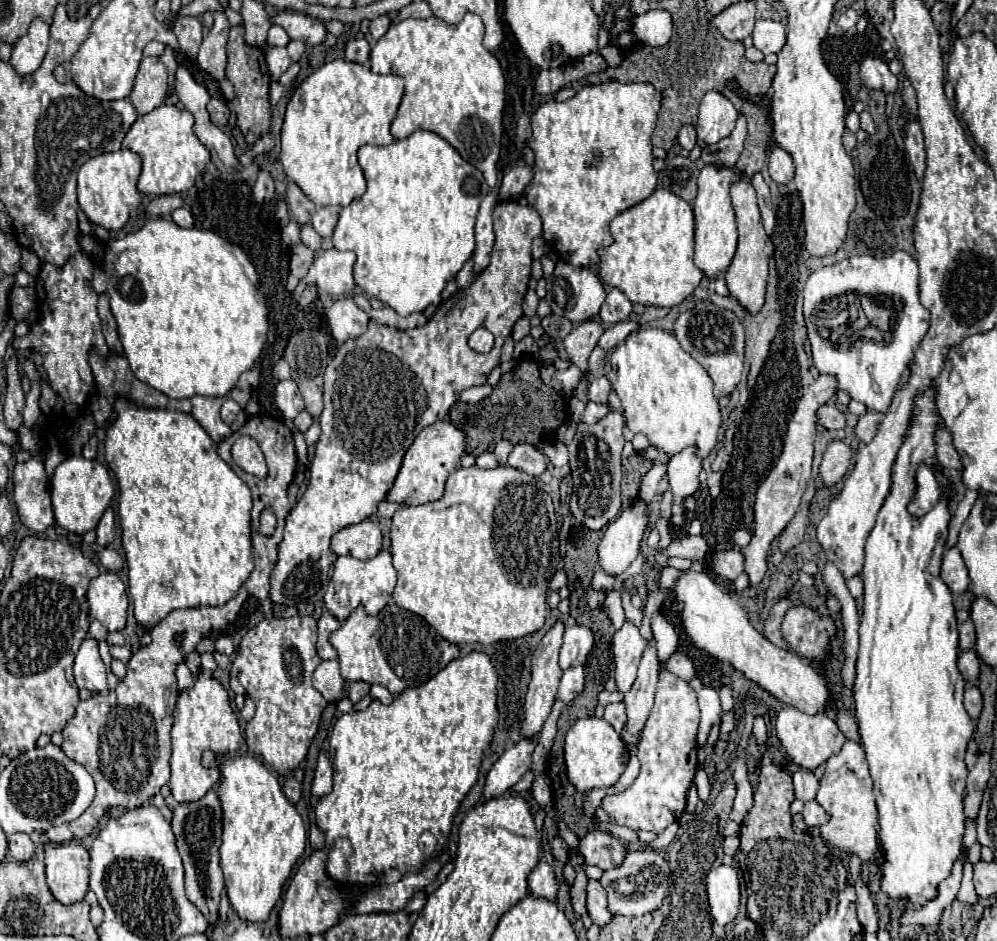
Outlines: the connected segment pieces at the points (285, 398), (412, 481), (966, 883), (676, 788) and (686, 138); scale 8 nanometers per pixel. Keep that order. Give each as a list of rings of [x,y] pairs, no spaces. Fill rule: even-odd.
[[[282,380],[282,382],[278,382],[276,390],[274,390],[274,400],[276,400],[278,410],[288,420],[294,420],[304,410],[304,400],[302,400],[294,380]]]
[[[436,420],[434,424],[426,426],[410,446],[410,450],[404,456],[402,468],[396,476],[396,482],[392,490],[388,492],[388,502],[398,504],[426,504],[432,500],[440,500],[444,494],[446,478],[456,470],[456,464],[460,462],[460,456],[466,448],[466,434],[458,430],[452,422]]]
[[[964,858],[964,876],[962,876],[962,888],[956,896],[958,900],[962,902],[968,902],[968,904],[974,904],[978,900],[976,892],[974,892],[974,884],[972,884],[972,864],[968,858]]]
[[[662,672],[656,692],[656,704],[648,718],[648,724],[642,732],[642,740],[638,746],[640,774],[636,782],[622,794],[606,796],[602,800],[604,810],[614,818],[616,824],[628,826],[632,830],[642,828],[660,834],[668,824],[676,822],[686,808],[686,792],[692,786],[698,760],[698,744],[696,732],[700,722],[700,710],[696,704],[696,692],[682,678]]]
[[[682,126],[682,130],[678,132],[678,142],[680,142],[680,146],[682,148],[686,148],[686,150],[692,150],[694,146],[696,146],[696,130],[694,130],[694,126]]]

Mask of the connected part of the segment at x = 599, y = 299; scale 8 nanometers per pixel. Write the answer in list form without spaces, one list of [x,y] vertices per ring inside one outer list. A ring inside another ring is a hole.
[[[558,262],[554,272],[546,278],[546,300],[552,308],[554,314],[568,318],[570,322],[584,322],[590,320],[592,316],[598,314],[604,298],[606,298],[606,290],[602,280],[588,268],[580,268],[580,266],[572,266],[568,262]]]

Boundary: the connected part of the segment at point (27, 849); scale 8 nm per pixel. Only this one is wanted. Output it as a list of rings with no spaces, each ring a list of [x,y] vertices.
[[[18,832],[18,834],[10,834],[8,836],[8,850],[10,850],[10,854],[12,854],[12,858],[14,860],[30,860],[32,858],[32,854],[34,854],[34,842],[28,838],[28,834],[22,834],[22,832]]]

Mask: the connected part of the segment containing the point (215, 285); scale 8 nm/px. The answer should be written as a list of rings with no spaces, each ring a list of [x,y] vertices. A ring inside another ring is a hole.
[[[156,218],[156,220],[148,220],[138,232],[130,232],[124,238],[118,240],[110,240],[106,244],[106,252],[104,252],[104,262],[108,264],[108,296],[110,296],[110,308],[118,326],[118,336],[120,342],[124,344],[124,356],[130,362],[132,372],[136,374],[136,378],[156,390],[160,390],[162,394],[170,396],[170,398],[192,398],[196,394],[200,396],[226,396],[234,384],[238,382],[238,376],[246,370],[250,370],[262,348],[266,342],[266,332],[268,332],[268,308],[266,308],[266,300],[264,294],[260,292],[260,284],[258,284],[258,274],[252,266],[252,262],[248,260],[248,256],[242,252],[240,246],[220,238],[218,234],[210,232],[210,230],[198,230],[198,228],[180,228],[178,224],[174,224],[172,220],[166,218]]]

